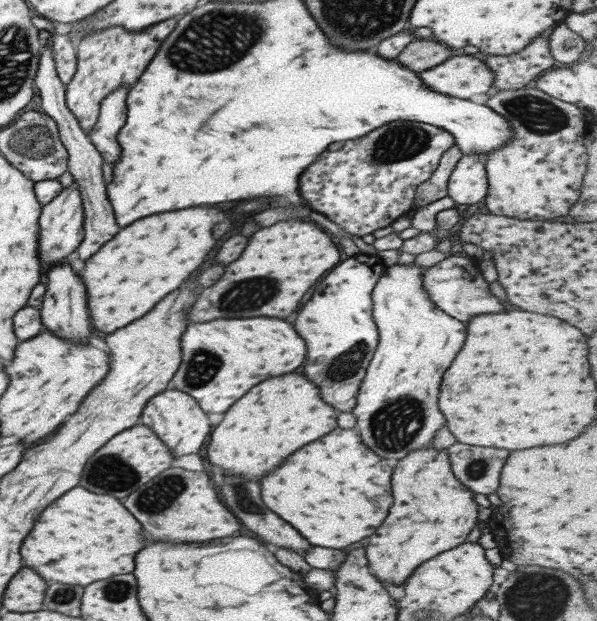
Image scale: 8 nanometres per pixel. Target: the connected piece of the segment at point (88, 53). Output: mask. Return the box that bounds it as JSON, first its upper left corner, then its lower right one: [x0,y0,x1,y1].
[64,16,180,135]

